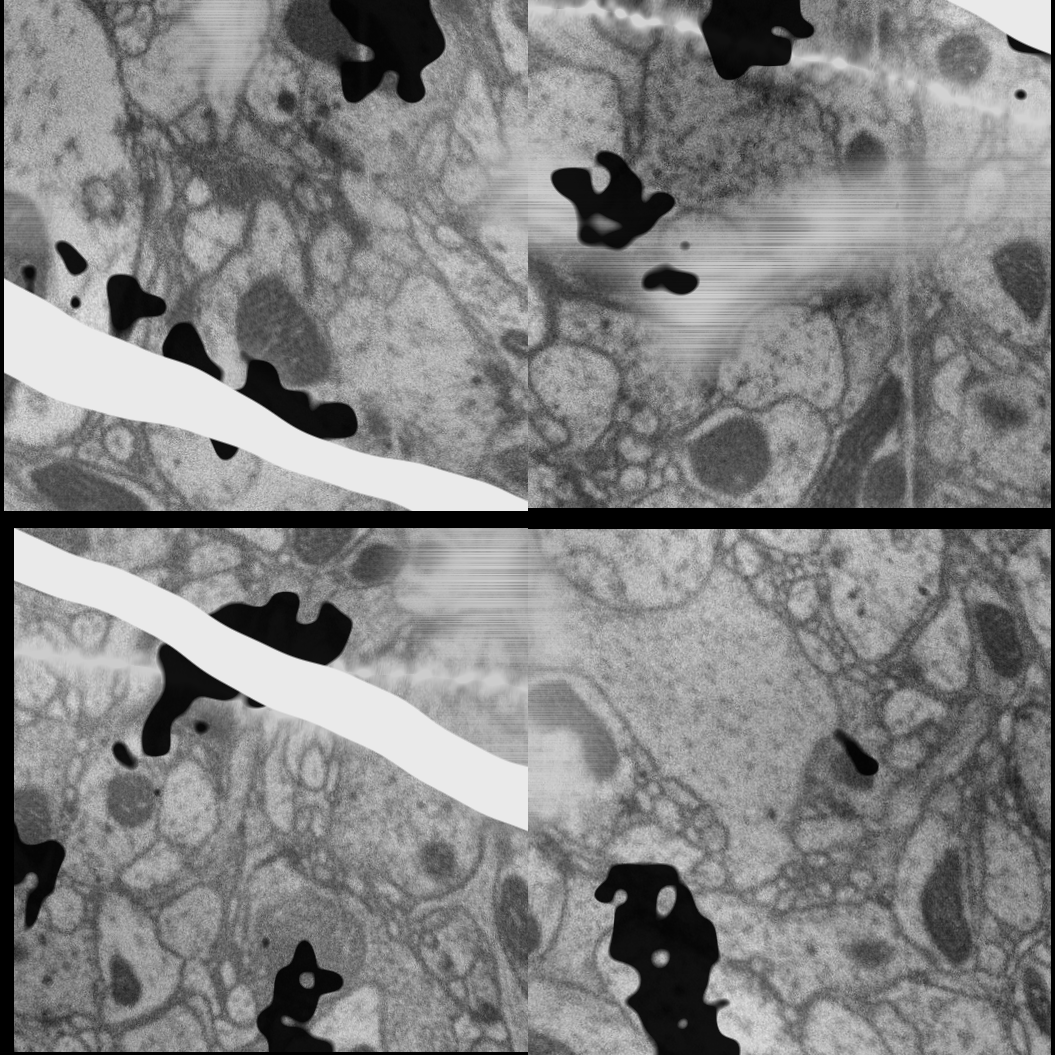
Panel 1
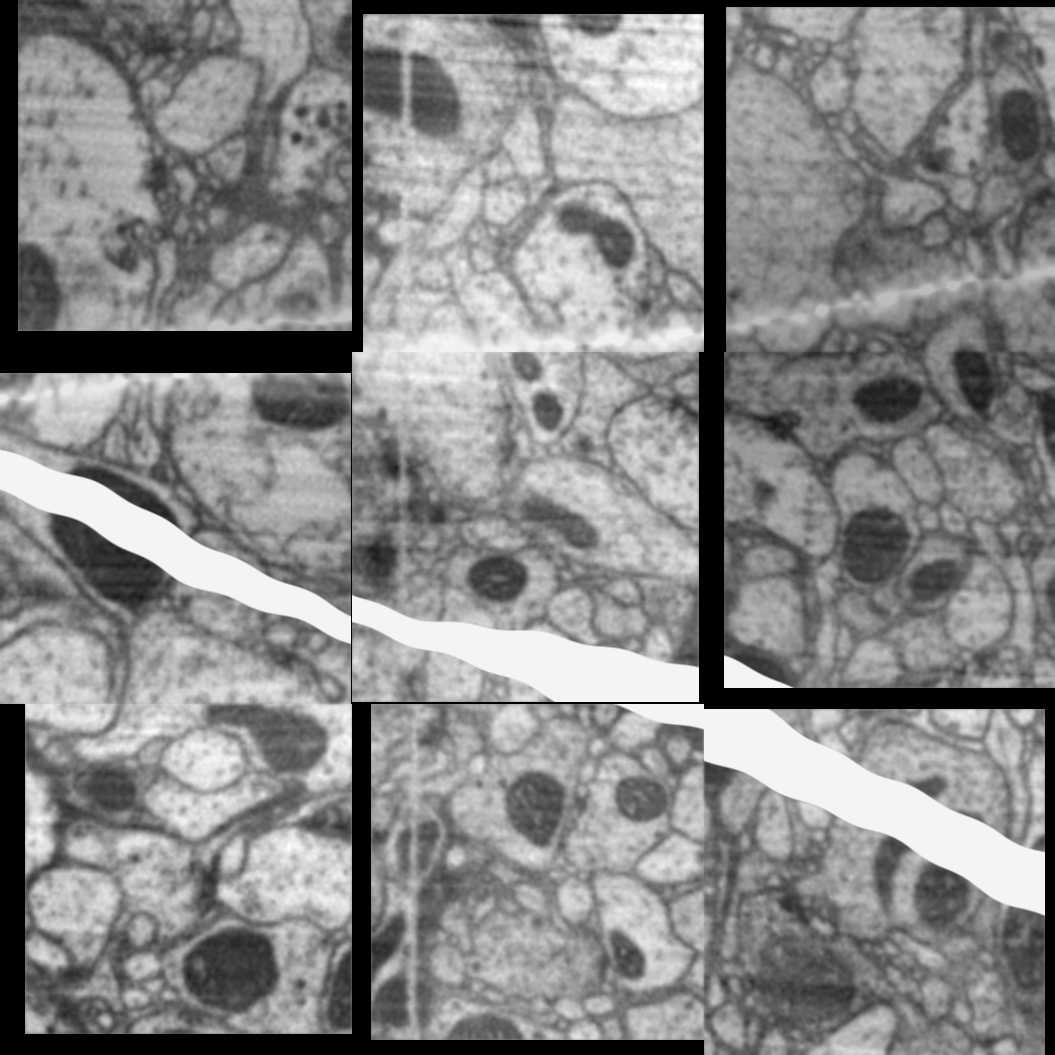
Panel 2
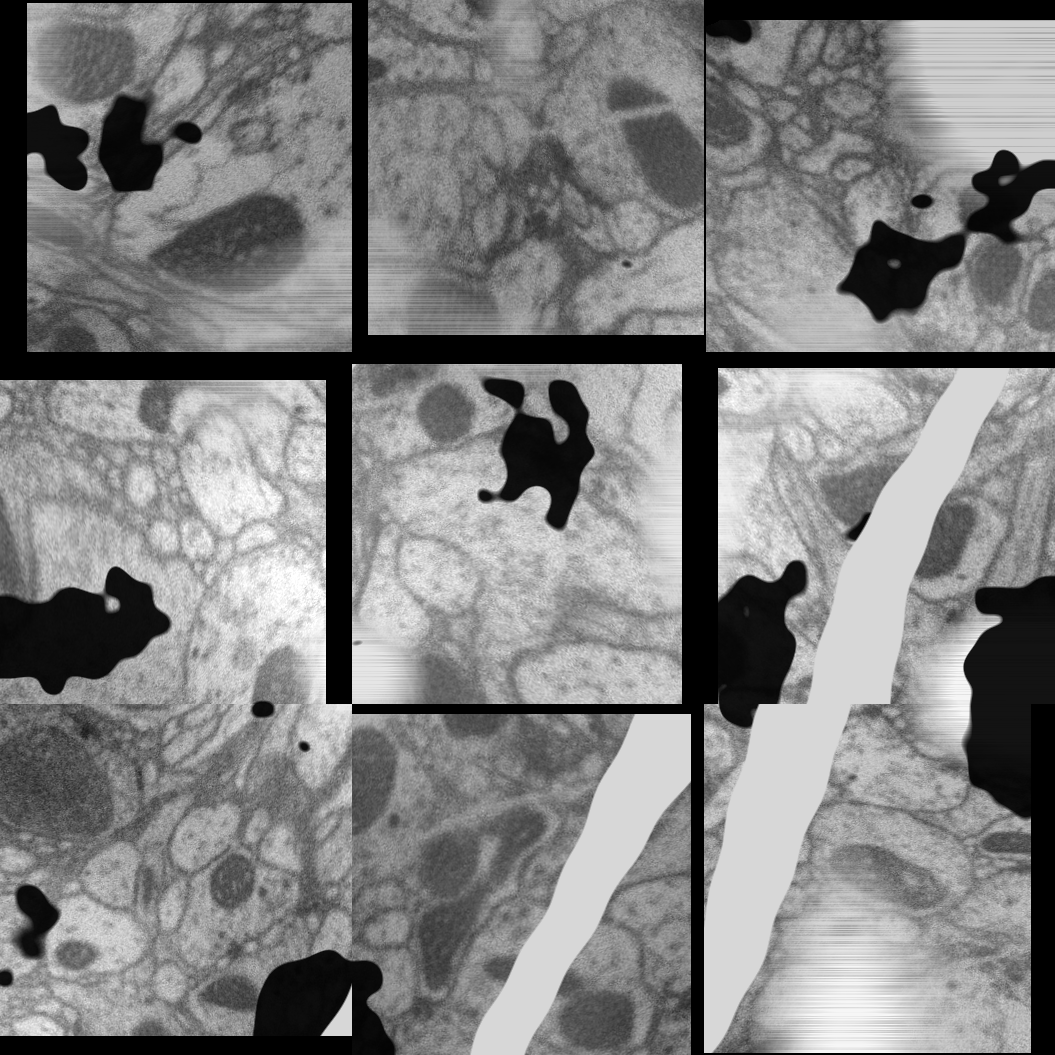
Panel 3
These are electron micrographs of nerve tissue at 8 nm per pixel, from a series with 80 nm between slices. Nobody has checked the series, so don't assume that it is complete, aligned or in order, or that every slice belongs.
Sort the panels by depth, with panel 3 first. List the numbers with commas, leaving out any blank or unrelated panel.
3, 1, 2

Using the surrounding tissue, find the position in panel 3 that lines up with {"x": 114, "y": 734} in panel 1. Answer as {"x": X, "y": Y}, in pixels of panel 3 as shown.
{"x": 282, "y": 869}

